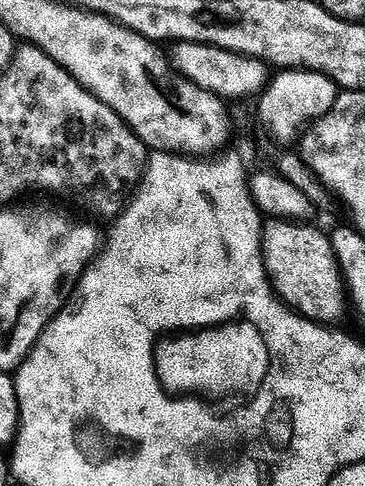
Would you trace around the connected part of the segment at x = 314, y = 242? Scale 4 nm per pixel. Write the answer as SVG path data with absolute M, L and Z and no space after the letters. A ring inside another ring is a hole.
M267 218L263 224L263 263L278 297L292 310L315 322L335 324L345 306L343 272L331 247L330 237L299 220Z

